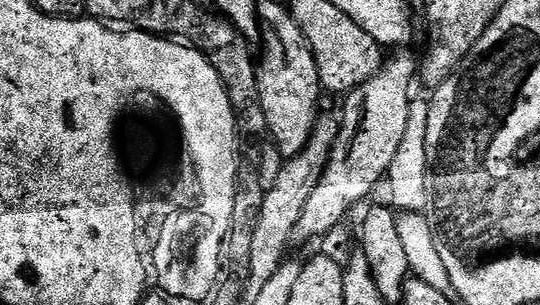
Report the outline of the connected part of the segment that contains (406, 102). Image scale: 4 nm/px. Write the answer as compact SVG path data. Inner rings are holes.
M405 50L393 55L397 54L390 60L388 57L370 80L344 97L345 117L339 120L333 153L329 156L329 164L319 186L315 186L315 194L307 198L307 206L303 206L303 214L299 214L299 222L293 231L294 241L328 237L340 225L337 223L360 200L367 199L380 180L382 183L388 177L391 162L395 162L395 154L399 154L403 133L407 130L411 103L409 79L412 76L414 79L419 72L416 59L412 60Z

